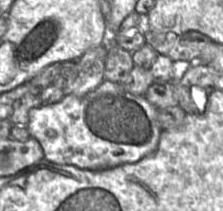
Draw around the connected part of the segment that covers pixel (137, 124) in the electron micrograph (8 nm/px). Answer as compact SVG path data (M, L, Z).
M104 80L95 90L83 97L66 94L57 103L32 108L26 128L30 137L40 143L44 152L43 159L55 164L100 171L137 162L156 150L162 132L157 121L157 111L158 108L144 96L135 96L126 92L120 83Z

